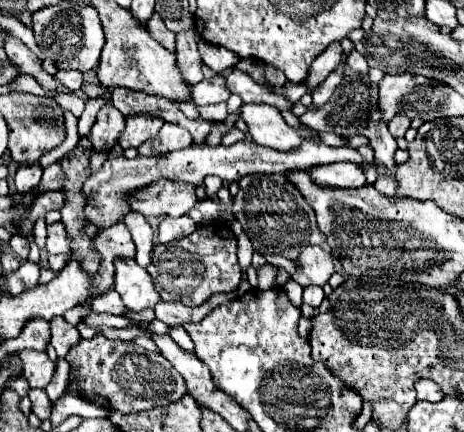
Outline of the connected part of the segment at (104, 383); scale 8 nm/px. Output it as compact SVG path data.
M94 336L72 346L66 360L72 372L80 376L80 392L86 400L122 414L166 406L186 394L186 382L180 374L176 374L174 366L162 354L148 352L136 344Z

